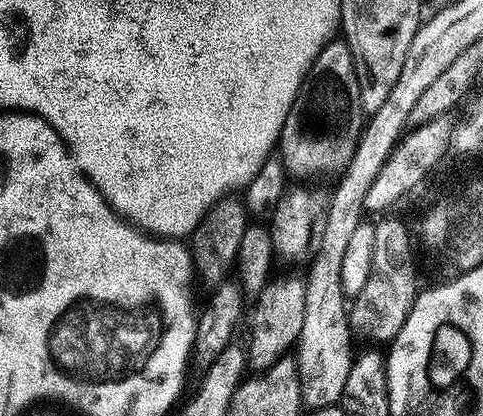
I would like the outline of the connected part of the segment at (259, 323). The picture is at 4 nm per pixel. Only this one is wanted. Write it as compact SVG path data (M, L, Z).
M275 275L266 281L257 293L254 313L250 316L250 340L248 339L248 364L251 369L265 370L271 367L295 347L304 326L306 305L306 281L302 276Z

